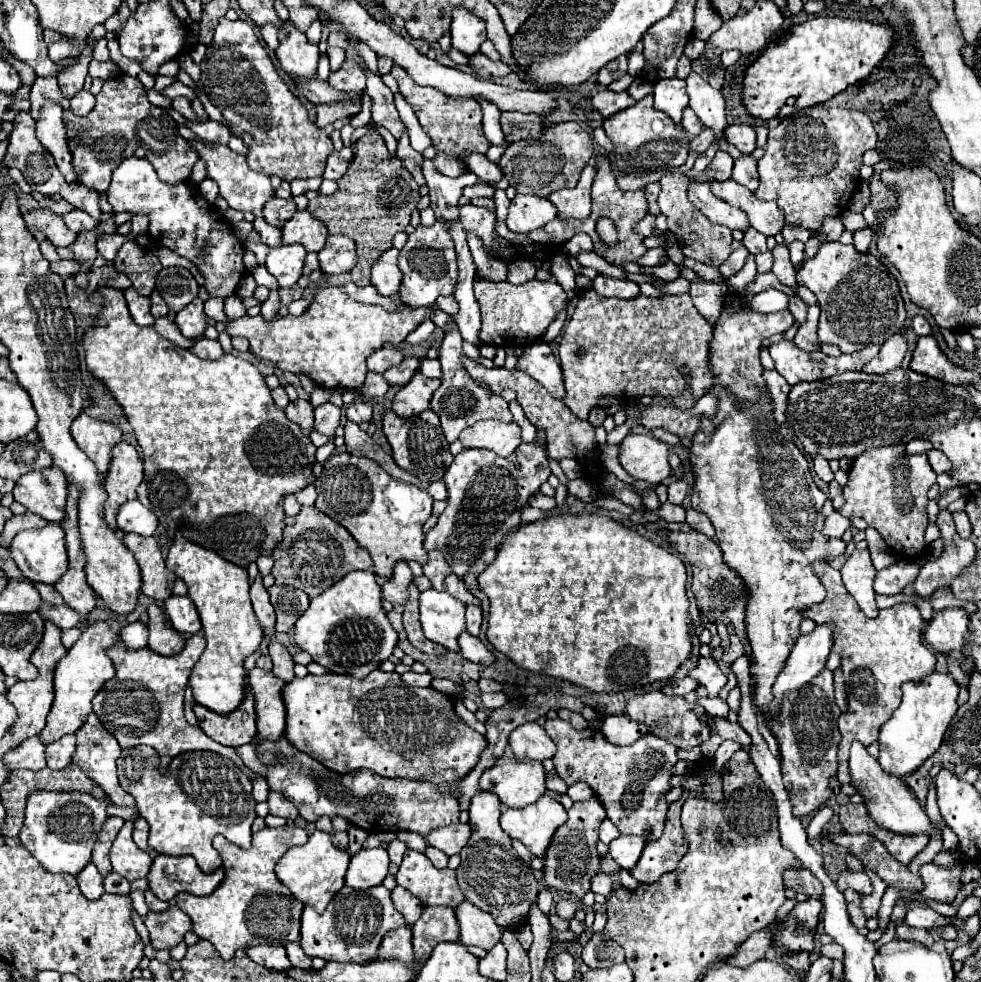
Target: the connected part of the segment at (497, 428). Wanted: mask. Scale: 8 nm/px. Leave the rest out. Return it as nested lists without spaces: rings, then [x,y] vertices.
[[[481,420],[469,428],[465,428],[461,434],[459,434],[459,442],[463,444],[463,448],[483,448],[483,450],[493,450],[495,454],[503,456],[503,458],[509,458],[515,448],[521,444],[521,428],[515,424],[515,422],[499,422],[499,420]]]

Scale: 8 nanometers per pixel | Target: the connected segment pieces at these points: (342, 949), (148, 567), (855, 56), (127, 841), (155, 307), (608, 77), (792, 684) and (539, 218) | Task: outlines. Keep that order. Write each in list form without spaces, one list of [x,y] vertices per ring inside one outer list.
[[[343,886],[329,902],[325,914],[317,914],[313,908],[305,908],[301,916],[301,948],[309,956],[319,956],[327,962],[357,962],[369,964],[377,958],[379,944],[389,930],[403,926],[405,918],[395,910],[391,894],[385,886],[369,890],[353,890]]]
[[[125,534],[123,542],[125,546],[129,546],[135,560],[139,562],[141,576],[143,576],[141,592],[159,602],[167,600],[171,596],[173,582],[177,576],[171,570],[167,570],[161,550],[157,546],[157,540],[143,538],[139,534]]]
[[[817,16],[803,24],[791,26],[785,34],[781,34],[769,48],[747,68],[743,78],[743,92],[741,102],[753,118],[763,122],[771,118],[783,120],[785,116],[801,110],[811,108],[815,104],[823,104],[843,92],[847,86],[867,78],[871,70],[885,58],[893,42],[893,30],[885,24],[871,24],[867,20],[843,20],[835,16]]]
[[[125,822],[125,826],[119,830],[111,846],[113,870],[127,880],[145,878],[153,862],[153,856],[149,852],[143,852],[137,848],[137,844],[131,838],[131,832],[133,832],[133,824]]]
[[[157,290],[151,294],[151,314],[155,316],[155,318],[161,318],[161,316],[167,316],[167,312],[169,312],[169,308],[167,308],[167,304],[165,304],[165,300],[161,298],[161,294],[157,294]]]
[[[621,56],[621,58],[605,64],[605,66],[599,70],[597,82],[599,82],[601,86],[607,86],[607,84],[611,84],[613,80],[621,78],[625,72],[627,72],[627,56]]]
[[[815,626],[813,632],[801,634],[783,666],[779,672],[775,686],[773,686],[773,704],[771,710],[779,708],[779,700],[785,692],[797,690],[803,684],[811,682],[827,662],[827,656],[833,646],[833,626]]]
[[[517,194],[511,200],[505,224],[511,232],[529,234],[537,228],[543,228],[555,216],[557,210],[547,198],[539,198],[533,194]]]

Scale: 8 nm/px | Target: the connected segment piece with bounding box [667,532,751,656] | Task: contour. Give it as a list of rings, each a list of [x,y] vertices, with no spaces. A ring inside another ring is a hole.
[[[669,532],[667,542],[679,550],[681,554],[687,556],[687,562],[693,568],[693,582],[691,588],[695,592],[697,598],[697,606],[701,610],[701,614],[713,622],[713,624],[725,624],[725,626],[733,626],[737,636],[743,638],[743,646],[745,646],[745,654],[751,656],[751,648],[747,646],[747,638],[745,638],[745,606],[747,606],[747,590],[745,584],[741,580],[739,574],[735,574],[723,560],[723,554],[719,550],[719,546],[707,538],[705,534],[699,532]]]

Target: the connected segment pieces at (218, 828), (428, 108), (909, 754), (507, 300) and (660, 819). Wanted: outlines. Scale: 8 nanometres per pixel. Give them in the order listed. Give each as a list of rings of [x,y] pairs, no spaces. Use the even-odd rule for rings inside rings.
[[[135,746],[121,752],[117,760],[119,770],[119,782],[125,792],[129,792],[139,808],[139,814],[149,822],[151,834],[149,834],[149,848],[157,854],[165,856],[193,856],[197,860],[197,866],[209,874],[215,872],[221,866],[219,852],[211,846],[211,840],[215,834],[223,834],[231,844],[249,848],[251,846],[251,824],[257,818],[255,814],[255,800],[253,800],[253,786],[249,778],[237,768],[229,758],[219,756],[215,752],[185,752],[173,758],[167,772],[161,774],[157,770],[157,754],[155,750],[149,750],[149,746]]]
[[[393,68],[391,74],[399,84],[399,92],[411,104],[415,116],[419,118],[421,128],[431,138],[431,144],[437,148],[437,152],[445,152],[445,154],[457,158],[461,162],[461,168],[465,172],[469,172],[463,158],[467,154],[473,154],[473,152],[487,154],[487,150],[491,146],[491,142],[483,134],[483,124],[481,124],[483,112],[481,112],[481,106],[477,104],[477,100],[473,100],[473,98],[451,98],[437,88],[417,86],[413,82],[413,78],[409,78],[409,74],[405,74],[405,70],[401,70],[401,68]]]
[[[933,672],[917,682],[905,682],[901,690],[903,702],[899,710],[879,730],[879,764],[883,770],[891,770],[891,776],[897,778],[903,778],[905,774],[917,770],[931,754],[939,750],[943,734],[959,708],[959,686],[949,672]]]
[[[477,278],[475,286],[475,298],[481,308],[481,330],[479,338],[483,344],[491,346],[503,346],[503,348],[525,348],[533,340],[539,340],[547,326],[555,320],[559,310],[565,304],[565,292],[555,280],[539,282],[537,278],[513,286],[509,282],[489,282],[483,278]]]
[[[561,718],[547,720],[545,732],[557,744],[553,762],[557,774],[567,786],[577,780],[587,782],[593,788],[597,800],[605,806],[607,818],[619,828],[621,834],[641,836],[645,842],[661,838],[667,814],[665,794],[671,790],[669,770],[677,762],[677,748],[673,744],[647,732],[631,746],[615,746],[603,736],[601,730],[575,730]]]

